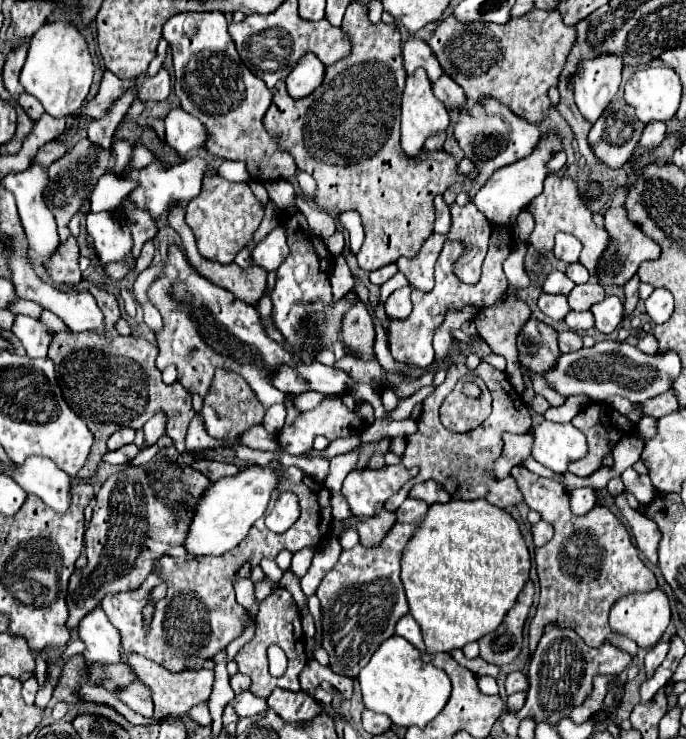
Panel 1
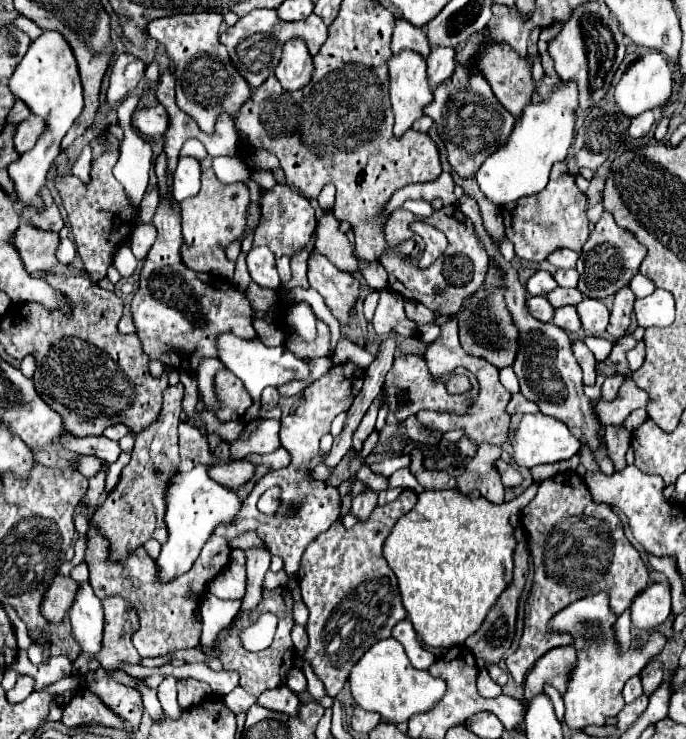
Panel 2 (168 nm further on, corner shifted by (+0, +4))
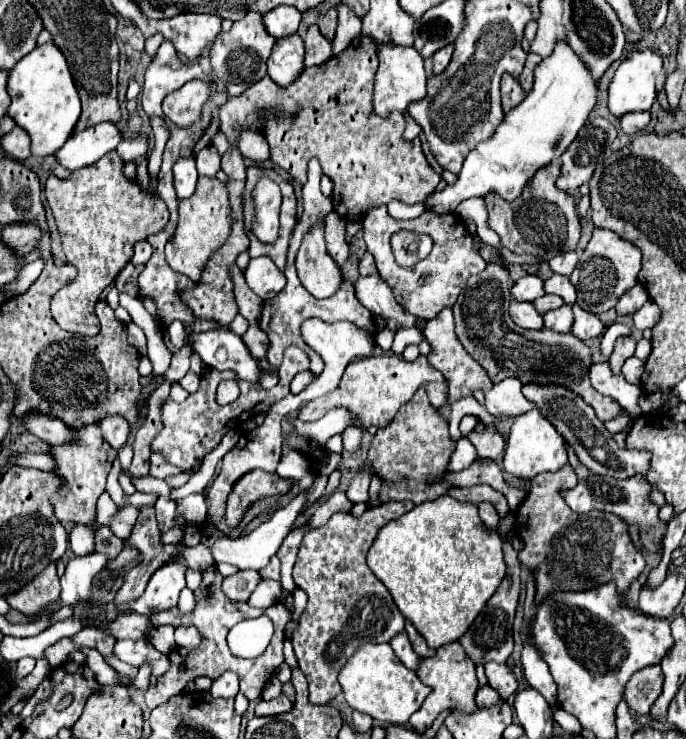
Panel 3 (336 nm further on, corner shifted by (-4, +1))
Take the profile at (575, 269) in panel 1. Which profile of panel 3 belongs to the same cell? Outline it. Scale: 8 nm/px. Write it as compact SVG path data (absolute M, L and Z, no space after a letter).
M553 275L551 279L545 281L545 293L559 295L559 297L563 297L563 301L569 303L569 305L573 305L573 303L575 303L575 297L577 297L575 287L571 285L569 277L561 277L561 275Z

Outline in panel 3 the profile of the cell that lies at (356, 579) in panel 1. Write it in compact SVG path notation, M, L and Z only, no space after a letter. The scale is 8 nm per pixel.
M389 501L379 507L369 507L361 517L335 513L325 527L313 529L303 537L293 579L307 593L309 603L299 617L299 627L295 629L291 643L299 669L309 683L311 703L327 705L341 693L337 675L363 641L387 643L393 635L405 629L403 613L397 609L389 589L373 577L365 557L381 527L413 507L415 503L411 501Z

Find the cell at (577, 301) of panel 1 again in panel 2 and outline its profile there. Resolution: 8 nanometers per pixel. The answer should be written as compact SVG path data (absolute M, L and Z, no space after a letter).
M555 288L555 290L551 290L549 294L545 294L545 298L547 298L547 302L549 302L551 306L559 308L559 306L567 306L567 304L573 304L573 306L575 306L577 302L583 300L583 294L581 294L577 288L573 288L573 290Z

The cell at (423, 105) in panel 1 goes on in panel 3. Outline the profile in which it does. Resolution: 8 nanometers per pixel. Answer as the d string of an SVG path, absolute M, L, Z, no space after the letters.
M381 45L379 49L379 69L375 75L375 101L373 109L379 117L389 117L393 111L407 113L407 105L421 101L427 93L427 73L425 59L413 47L393 47Z

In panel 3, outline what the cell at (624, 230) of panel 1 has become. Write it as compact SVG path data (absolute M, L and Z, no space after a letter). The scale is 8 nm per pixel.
M595 229L579 265L571 273L571 283L577 289L577 303L595 315L609 311L611 307L615 307L615 301L617 297L621 297L621 293L639 283L637 281L639 271L641 271L641 251L633 243L617 237L617 233L613 231Z

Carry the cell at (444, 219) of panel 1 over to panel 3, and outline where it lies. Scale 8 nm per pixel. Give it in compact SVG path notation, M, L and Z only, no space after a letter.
M389 201L387 205L389 215L397 217L397 219L415 219L425 211L425 203L417 203L417 205L401 205L401 201Z

